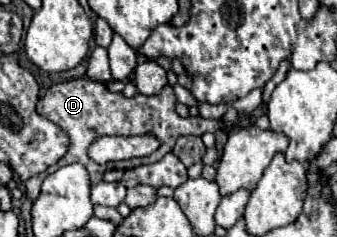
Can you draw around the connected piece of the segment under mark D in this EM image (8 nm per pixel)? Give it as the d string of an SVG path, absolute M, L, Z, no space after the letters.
M82 77L82 79L72 79L72 81L64 81L64 83L58 83L58 85L52 85L44 97L38 101L36 105L36 111L38 115L46 117L48 121L56 123L58 127L62 127L70 139L70 147L66 151L66 155L52 167L48 167L44 173L38 173L34 177L30 177L26 181L26 197L28 199L36 199L38 193L40 193L40 185L44 181L46 175L54 173L58 167L64 167L64 165L70 165L70 163L80 163L86 167L86 171L90 173L90 183L96 185L100 179L102 179L102 165L94 163L90 157L88 157L88 147L92 145L92 141L96 141L98 137L102 135L142 135L142 133L154 133L158 135L162 147L152 155L152 157L146 157L146 159L130 159L130 161L122 161L122 163L110 163L108 167L110 169L132 169L132 167L138 167L138 165L146 165L146 163L156 163L160 161L166 153L172 151L174 143L178 137L182 135L204 135L204 133L216 133L218 129L226 131L226 133L234 133L238 129L244 129L244 127L250 127L254 125L254 121L264 115L264 105L258 105L252 113L238 113L238 121L232 125L232 127L226 127L224 125L224 119L204 119L204 117L180 117L176 113L176 95L172 91L170 85L166 85L158 95L154 97L146 97L146 95L136 95L132 99L124 97L122 93L112 93L104 83L98 83L98 81L92 81L88 77Z

